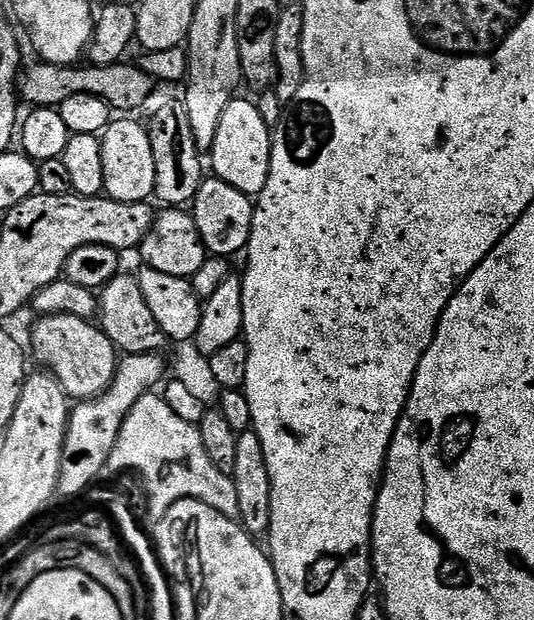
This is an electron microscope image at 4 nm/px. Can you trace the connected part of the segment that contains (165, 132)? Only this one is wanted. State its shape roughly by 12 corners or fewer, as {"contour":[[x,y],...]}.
{"contour":[[185,101],[164,103],[148,129],[154,198],[193,203],[204,154]]}

